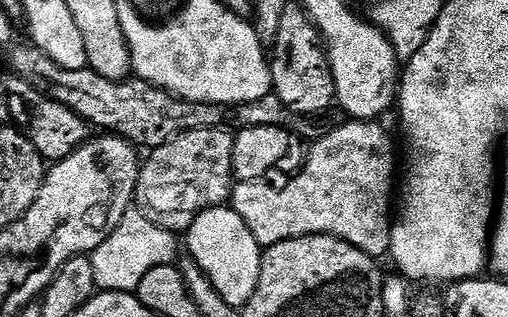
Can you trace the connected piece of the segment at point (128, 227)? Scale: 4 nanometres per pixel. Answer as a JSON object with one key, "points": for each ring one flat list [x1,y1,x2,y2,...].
{"points":[[130,208,116,230,91,254,96,287,100,291,135,292,145,274,155,266,174,263,177,254,176,233,161,227,142,209]]}

